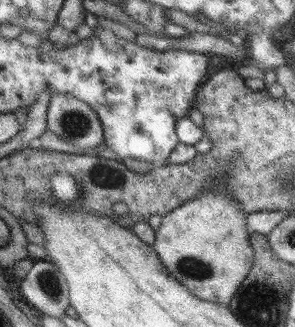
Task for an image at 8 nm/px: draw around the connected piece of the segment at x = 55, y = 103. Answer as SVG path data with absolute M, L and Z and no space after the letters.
M72 95L50 97L46 110L46 129L84 150L104 141L102 123L90 105Z

